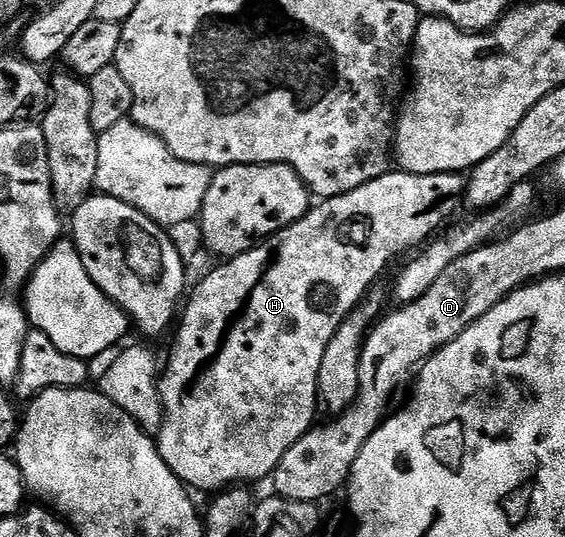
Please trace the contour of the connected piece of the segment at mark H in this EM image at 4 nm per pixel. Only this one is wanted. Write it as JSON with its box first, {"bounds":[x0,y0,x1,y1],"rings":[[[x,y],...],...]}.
{"bounds":[157,170,467,494],"rings":[[[392,170],[349,194],[316,203],[300,220],[293,222],[288,228],[283,228],[276,236],[268,236],[266,240],[256,244],[245,254],[224,259],[220,263],[223,264],[220,268],[213,269],[195,289],[192,287],[189,299],[181,312],[179,333],[175,336],[171,357],[168,358],[167,364],[165,360],[165,367],[159,378],[159,397],[163,403],[163,425],[159,431],[157,443],[161,458],[169,466],[172,474],[188,489],[200,488],[203,492],[211,492],[210,494],[218,494],[232,486],[250,485],[250,480],[263,480],[266,476],[268,479],[281,462],[281,458],[285,458],[285,450],[289,450],[289,446],[293,446],[305,433],[310,432],[316,423],[321,358],[325,358],[325,349],[332,341],[333,334],[337,334],[337,330],[343,325],[348,314],[366,298],[372,288],[380,283],[379,275],[394,262],[395,256],[409,251],[410,248],[418,249],[424,241],[434,237],[438,233],[435,231],[443,224],[443,216],[453,215],[455,207],[464,203],[466,194],[467,180],[458,172],[409,174],[402,170]]]}

